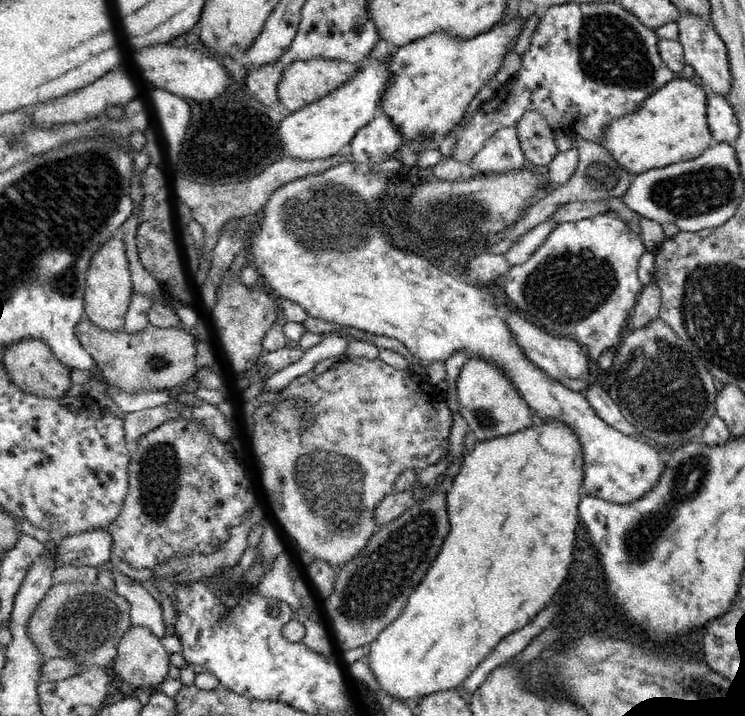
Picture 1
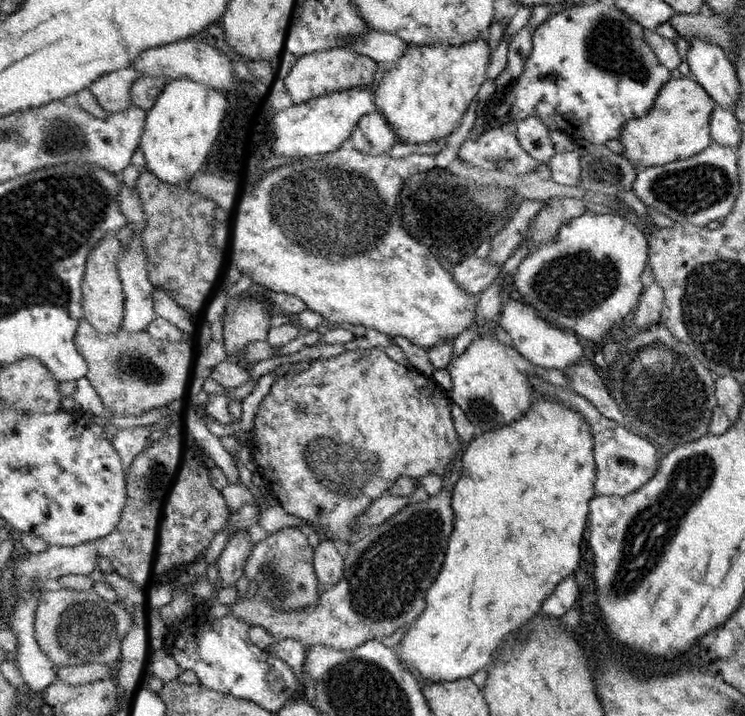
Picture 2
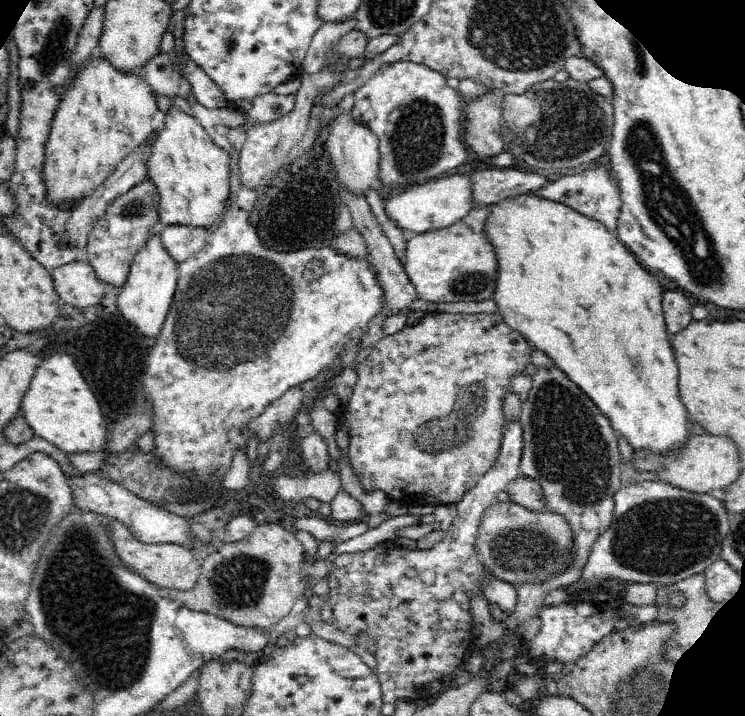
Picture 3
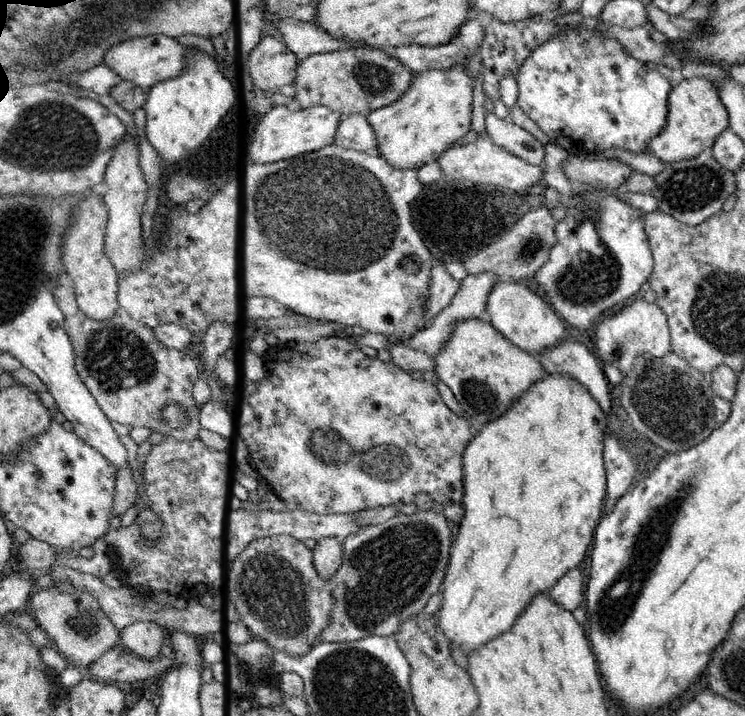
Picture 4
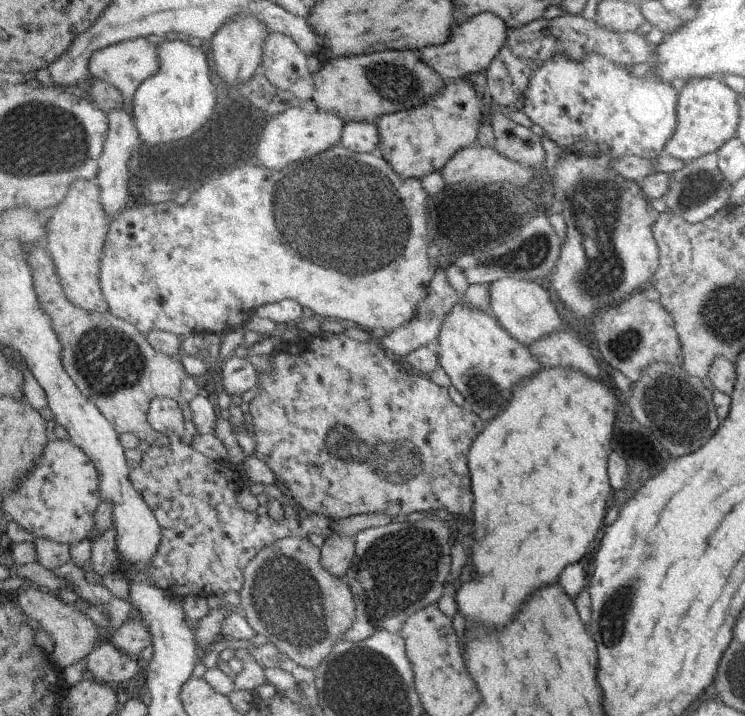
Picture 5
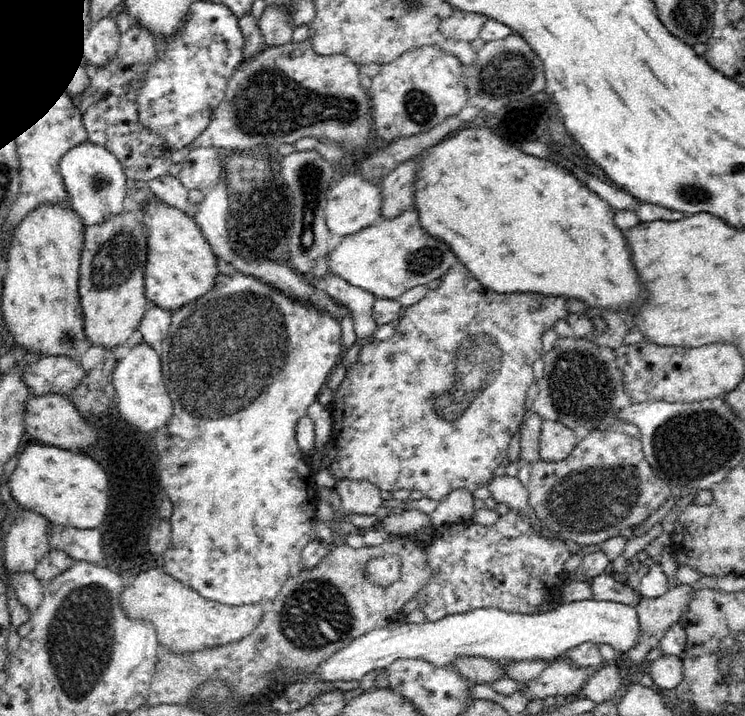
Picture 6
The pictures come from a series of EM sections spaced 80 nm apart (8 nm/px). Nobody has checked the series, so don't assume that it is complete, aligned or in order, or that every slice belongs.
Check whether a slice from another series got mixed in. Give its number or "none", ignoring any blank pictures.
none

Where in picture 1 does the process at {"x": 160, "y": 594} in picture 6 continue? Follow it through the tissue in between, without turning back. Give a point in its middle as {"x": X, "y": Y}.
{"x": 109, "y": 287}

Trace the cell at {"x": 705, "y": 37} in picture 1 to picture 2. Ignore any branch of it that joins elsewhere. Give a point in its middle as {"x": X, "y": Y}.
{"x": 709, "y": 64}

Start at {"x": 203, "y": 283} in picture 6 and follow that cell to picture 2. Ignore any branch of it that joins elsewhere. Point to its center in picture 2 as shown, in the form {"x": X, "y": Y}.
{"x": 425, "y": 97}

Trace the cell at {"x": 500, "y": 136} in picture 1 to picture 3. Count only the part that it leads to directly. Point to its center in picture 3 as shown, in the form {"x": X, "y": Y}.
{"x": 267, "y": 143}

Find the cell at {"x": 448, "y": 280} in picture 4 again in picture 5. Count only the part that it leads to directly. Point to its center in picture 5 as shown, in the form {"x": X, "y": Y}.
{"x": 425, "y": 329}

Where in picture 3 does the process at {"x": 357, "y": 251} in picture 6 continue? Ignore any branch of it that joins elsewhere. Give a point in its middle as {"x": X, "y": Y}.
{"x": 459, "y": 263}

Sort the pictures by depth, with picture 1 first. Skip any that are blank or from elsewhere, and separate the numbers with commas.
1, 2, 3, 4, 5, 6

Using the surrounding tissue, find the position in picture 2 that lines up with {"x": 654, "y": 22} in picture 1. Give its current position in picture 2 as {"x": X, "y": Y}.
{"x": 654, "y": 19}

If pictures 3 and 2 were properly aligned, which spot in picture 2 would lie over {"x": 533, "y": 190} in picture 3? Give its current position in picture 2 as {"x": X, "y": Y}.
{"x": 595, "y": 408}

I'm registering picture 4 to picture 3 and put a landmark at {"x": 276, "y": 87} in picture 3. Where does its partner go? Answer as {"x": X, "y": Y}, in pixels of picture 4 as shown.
{"x": 549, "y": 135}

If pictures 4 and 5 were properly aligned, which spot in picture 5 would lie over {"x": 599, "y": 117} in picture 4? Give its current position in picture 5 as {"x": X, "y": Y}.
{"x": 604, "y": 117}

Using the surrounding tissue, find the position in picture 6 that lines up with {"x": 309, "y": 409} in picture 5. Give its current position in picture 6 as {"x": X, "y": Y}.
{"x": 407, "y": 432}

